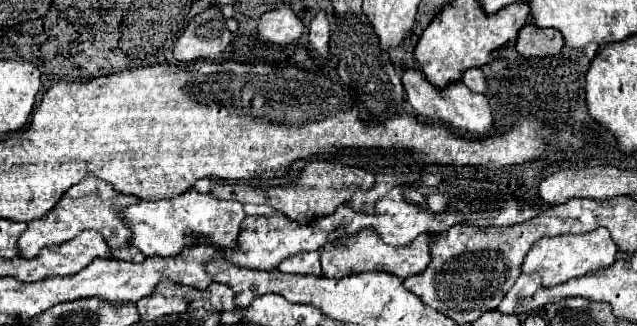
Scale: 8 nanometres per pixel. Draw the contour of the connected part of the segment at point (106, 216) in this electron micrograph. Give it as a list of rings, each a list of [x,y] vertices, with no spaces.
[[[88,195],[82,199],[70,199],[64,197],[58,201],[58,205],[46,215],[40,217],[36,221],[30,221],[26,231],[20,235],[18,239],[18,247],[20,247],[20,255],[26,259],[36,257],[44,247],[48,245],[62,245],[64,241],[76,237],[78,233],[86,231],[86,229],[94,229],[98,233],[102,233],[102,237],[106,239],[106,243],[110,247],[126,247],[130,243],[130,229],[124,225],[120,213],[124,209],[124,205],[132,205],[138,203],[138,197],[134,195],[118,195],[112,203],[96,197],[96,195]]]

